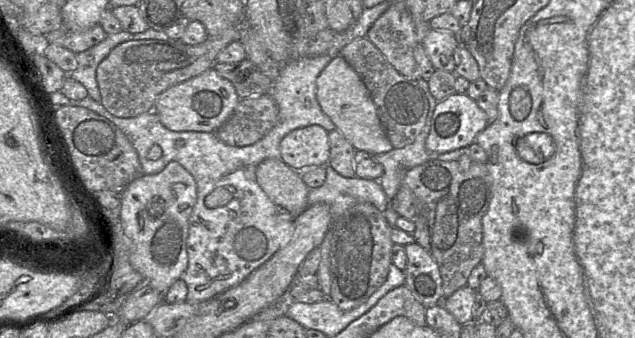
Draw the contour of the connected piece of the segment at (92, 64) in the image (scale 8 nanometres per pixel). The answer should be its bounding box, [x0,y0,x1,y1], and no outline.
[67,28,171,104]

